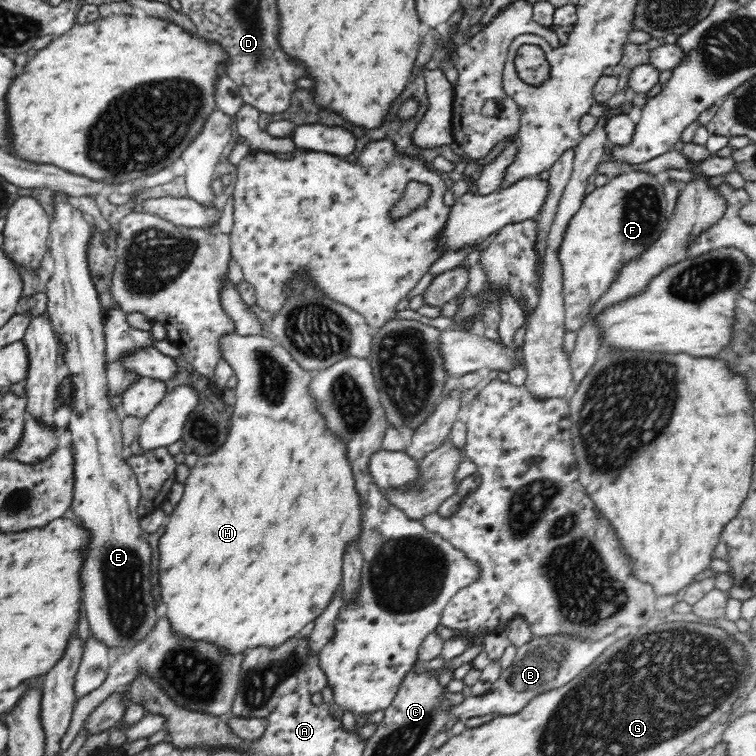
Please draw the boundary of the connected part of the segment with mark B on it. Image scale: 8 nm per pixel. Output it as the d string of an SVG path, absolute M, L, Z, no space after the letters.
M613 634L596 642L583 642L567 636L533 637L528 644L517 649L512 664L501 672L499 680L485 696L465 698L460 704L450 706L448 715L452 720L465 721L487 714L493 716L519 714L538 696L568 685L615 642Z

